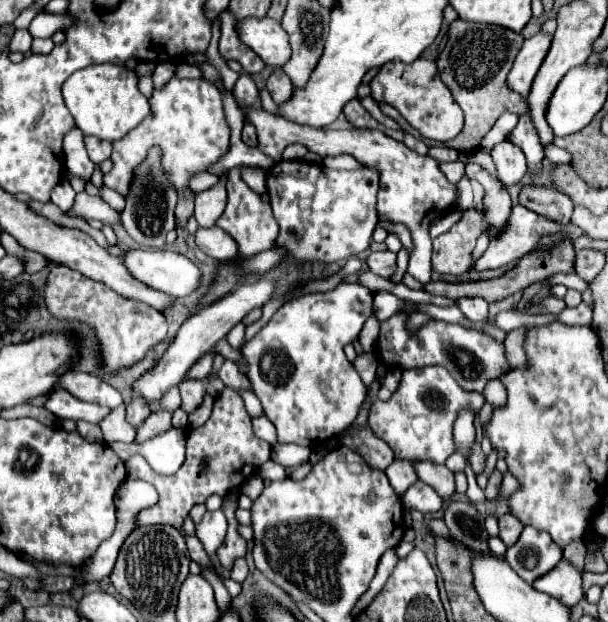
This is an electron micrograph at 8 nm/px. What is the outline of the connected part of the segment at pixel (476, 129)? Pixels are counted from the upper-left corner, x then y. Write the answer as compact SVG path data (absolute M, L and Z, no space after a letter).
M456 20L450 26L450 38L442 52L442 58L438 58L438 64L442 64L444 70L440 70L442 82L452 92L454 100L464 110L464 128L462 132L446 144L446 148L454 148L460 152L476 152L480 148L482 138L490 132L494 122L502 112L514 112L514 114L526 114L528 104L526 100L508 88L506 76L514 64L514 58L524 42L522 34L516 34L502 26L492 24L474 24L468 22L468 44L460 46L456 40L452 42L452 34L456 30L460 20Z

